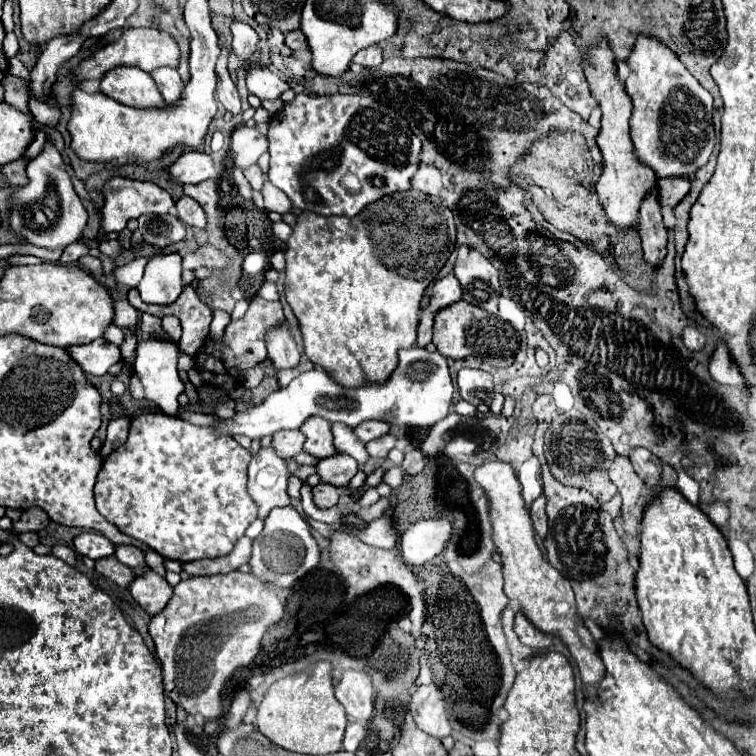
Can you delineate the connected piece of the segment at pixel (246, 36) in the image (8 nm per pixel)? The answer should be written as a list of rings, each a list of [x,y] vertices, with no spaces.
[[[234,21],[234,25],[232,25],[232,51],[238,57],[254,57],[256,45],[258,45],[258,33],[250,25],[246,25],[242,21]]]

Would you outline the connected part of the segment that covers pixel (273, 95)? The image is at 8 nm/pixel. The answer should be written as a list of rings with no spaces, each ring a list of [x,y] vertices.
[[[254,63],[248,77],[246,77],[246,87],[252,95],[260,99],[278,99],[284,91],[288,91],[288,83],[282,81],[276,73],[272,73],[268,67]]]

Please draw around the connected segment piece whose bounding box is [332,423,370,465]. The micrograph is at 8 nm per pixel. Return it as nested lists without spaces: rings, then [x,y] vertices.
[[[334,423],[332,425],[332,433],[334,433],[334,447],[336,447],[338,453],[352,455],[360,465],[370,459],[366,455],[364,443],[358,443],[358,439],[354,439],[354,433],[352,433],[350,427],[346,427],[342,423]]]

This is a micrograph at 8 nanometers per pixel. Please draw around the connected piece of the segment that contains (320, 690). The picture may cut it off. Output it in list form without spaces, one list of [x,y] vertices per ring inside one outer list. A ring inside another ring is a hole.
[[[320,661],[308,671],[300,671],[276,681],[266,691],[258,707],[256,725],[262,735],[288,751],[310,755],[326,755],[338,751],[342,747],[346,711],[334,697],[332,665],[328,661]]]

